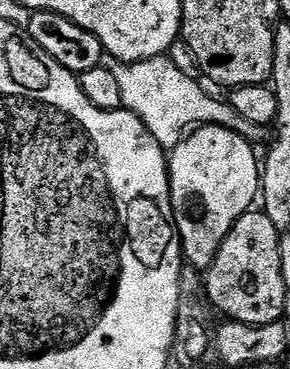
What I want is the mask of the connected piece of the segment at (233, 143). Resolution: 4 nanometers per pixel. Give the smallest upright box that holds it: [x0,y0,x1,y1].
[168,126,260,273]

